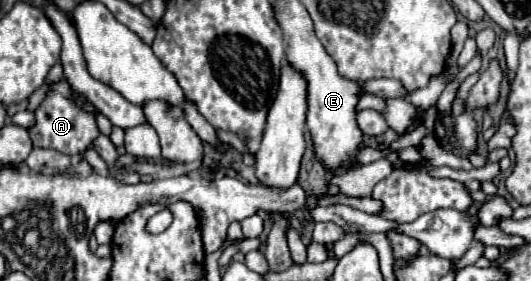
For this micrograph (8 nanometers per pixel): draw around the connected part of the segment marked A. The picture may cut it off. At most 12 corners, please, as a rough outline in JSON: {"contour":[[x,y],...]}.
{"contour":[[65,79],[51,83],[29,129],[33,147],[83,155],[99,133]]}

